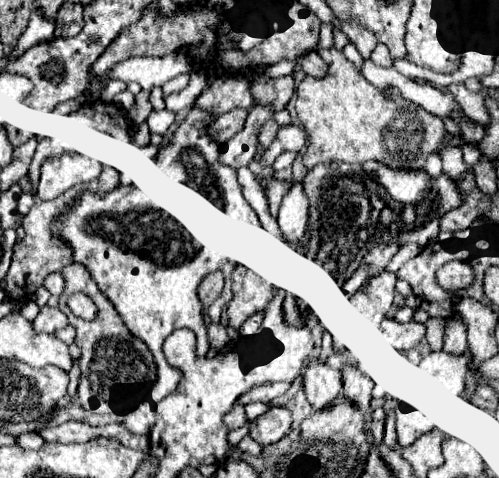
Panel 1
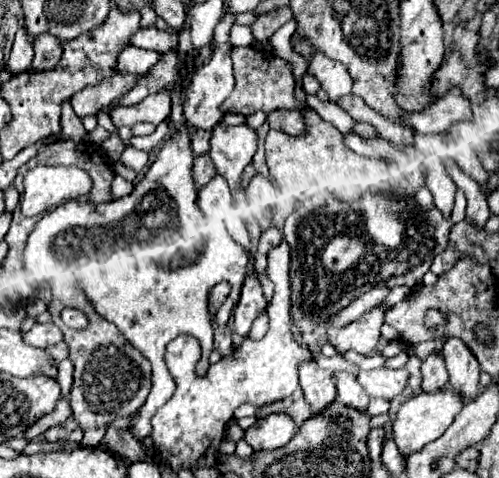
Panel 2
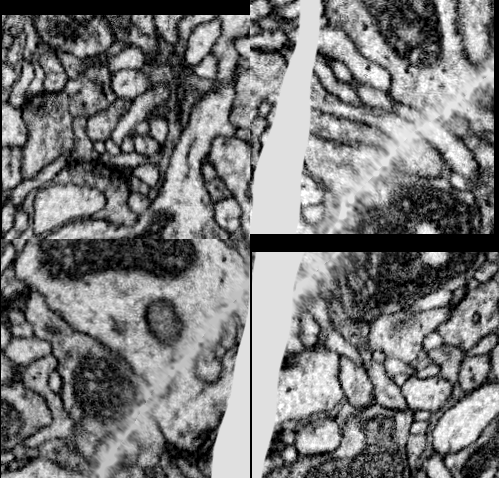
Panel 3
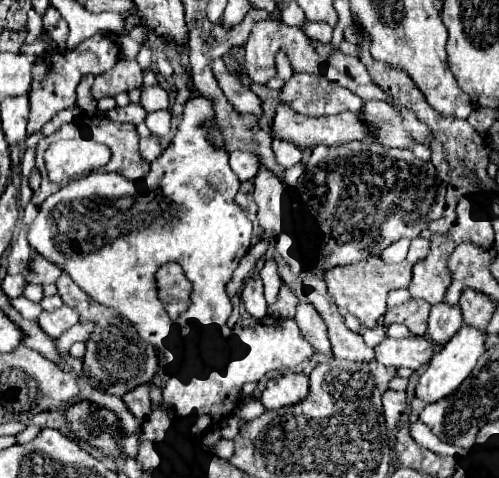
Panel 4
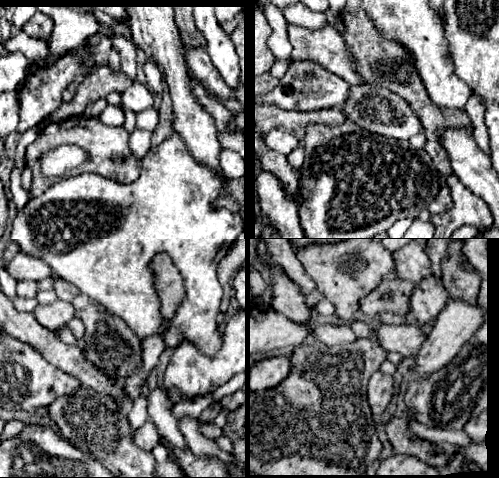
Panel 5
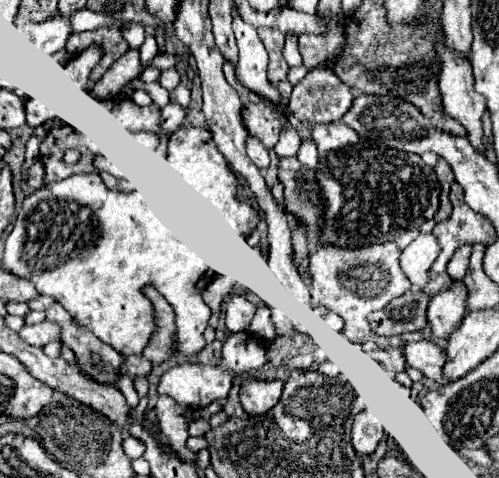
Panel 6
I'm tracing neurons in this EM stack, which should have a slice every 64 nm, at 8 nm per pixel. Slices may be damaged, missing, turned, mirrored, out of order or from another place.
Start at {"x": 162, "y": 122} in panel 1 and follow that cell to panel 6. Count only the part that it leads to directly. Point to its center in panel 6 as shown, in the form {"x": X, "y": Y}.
{"x": 182, "y": 95}

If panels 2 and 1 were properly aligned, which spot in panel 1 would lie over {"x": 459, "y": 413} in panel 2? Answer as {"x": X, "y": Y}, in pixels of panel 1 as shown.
{"x": 480, "y": 363}

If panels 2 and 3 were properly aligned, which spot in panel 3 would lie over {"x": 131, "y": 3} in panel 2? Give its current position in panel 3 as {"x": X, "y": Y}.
{"x": 129, "y": 20}

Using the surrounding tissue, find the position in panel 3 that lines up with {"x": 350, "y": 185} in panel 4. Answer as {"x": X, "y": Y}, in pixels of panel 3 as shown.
{"x": 383, "y": 207}

